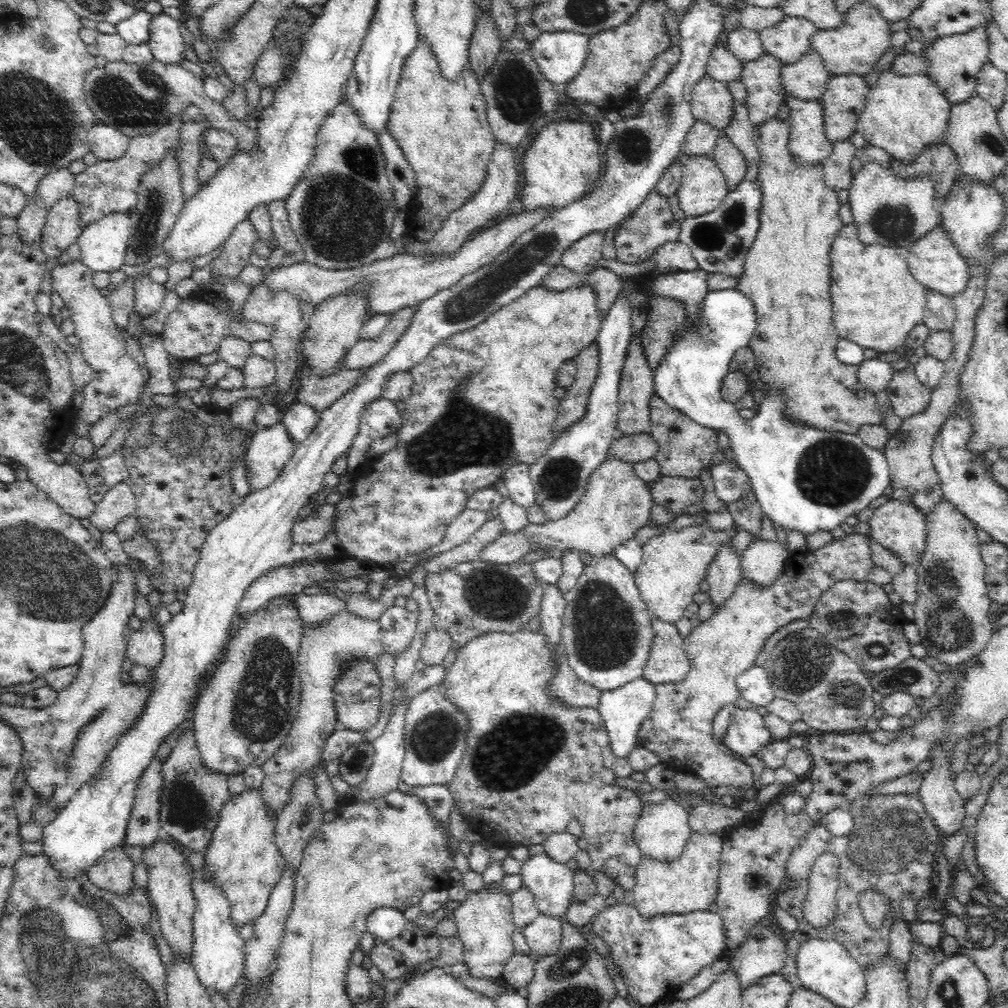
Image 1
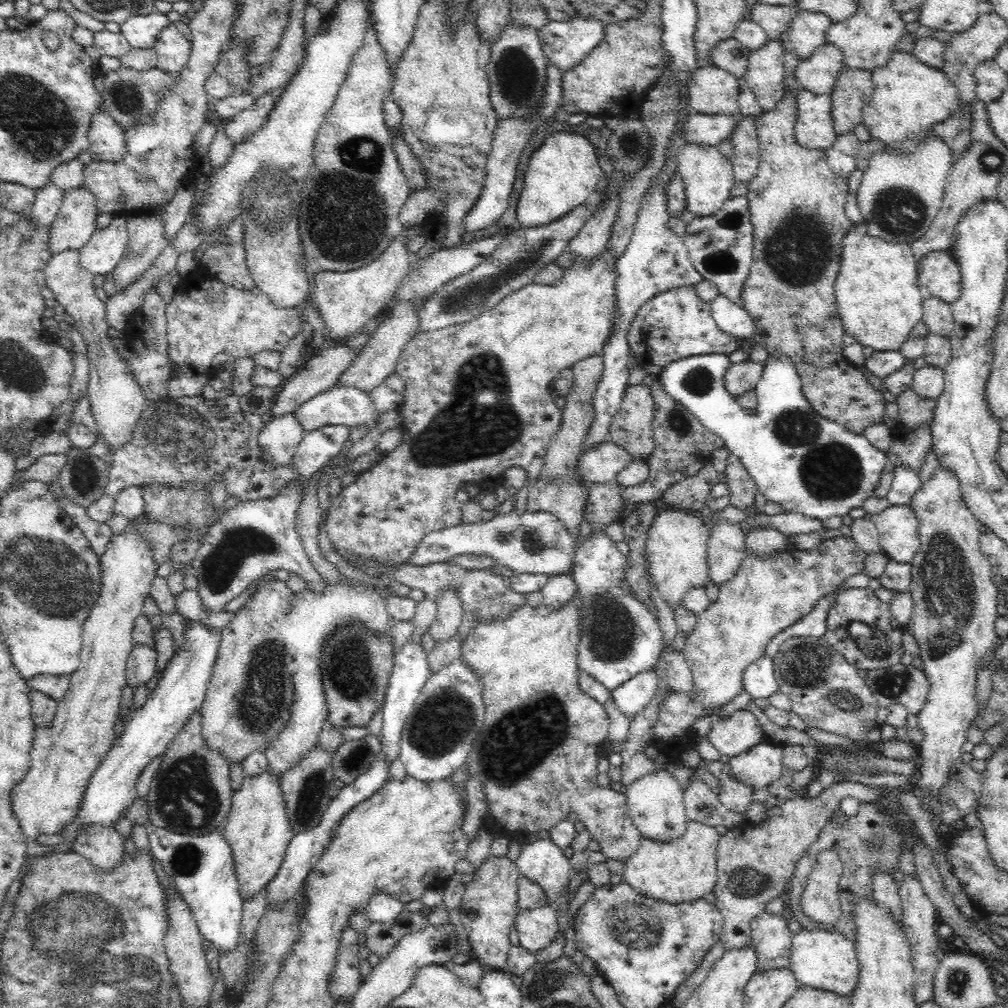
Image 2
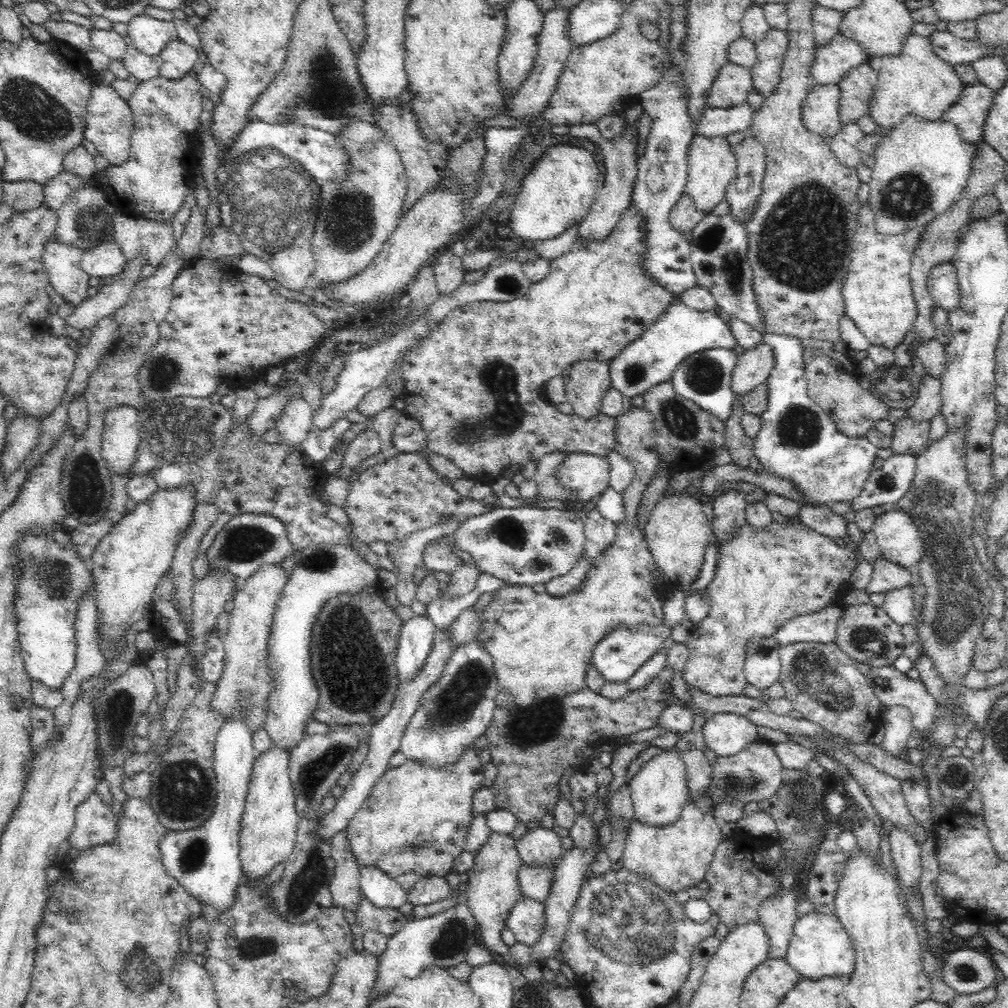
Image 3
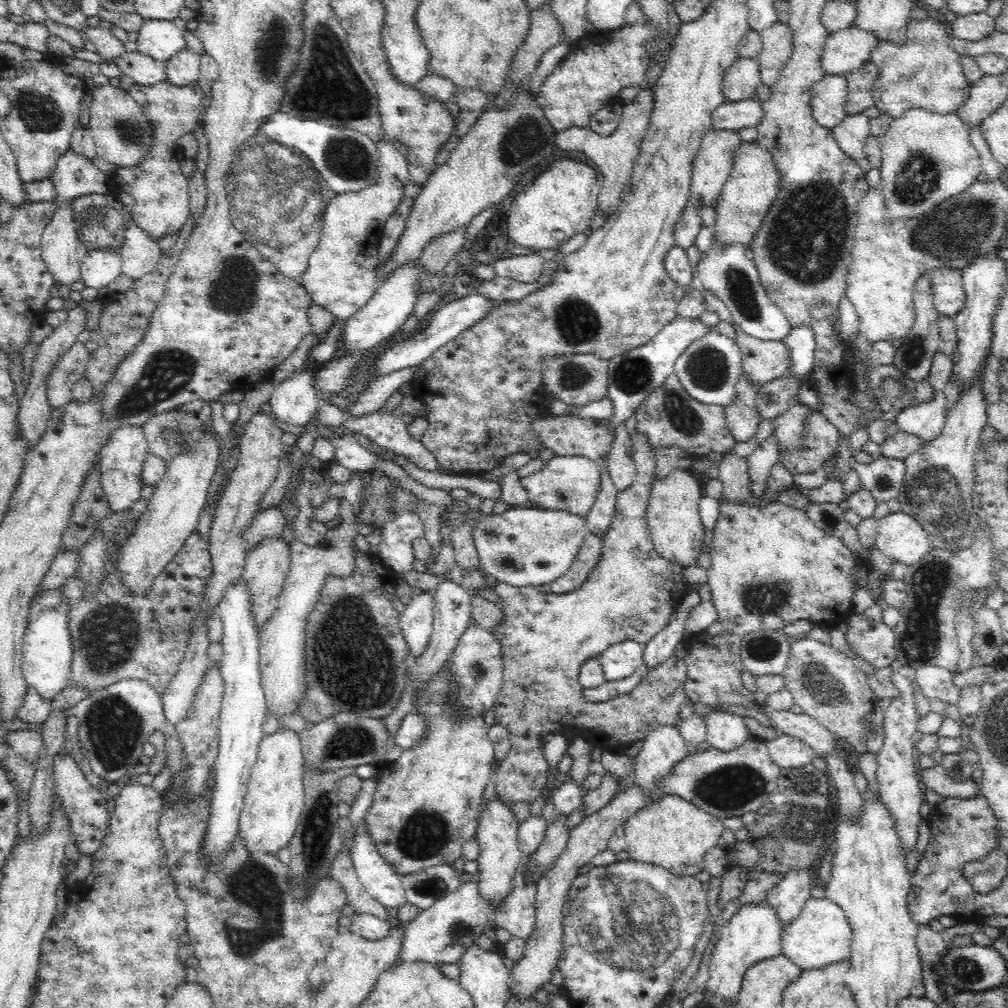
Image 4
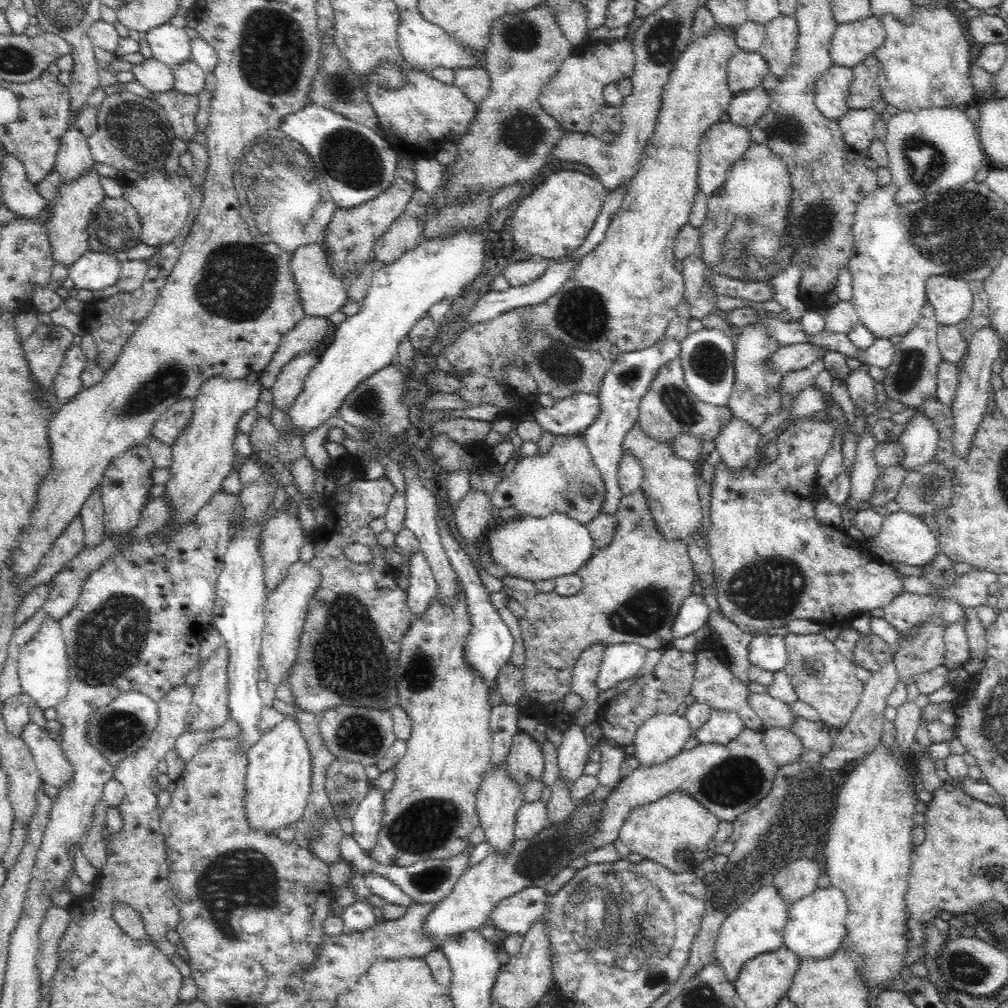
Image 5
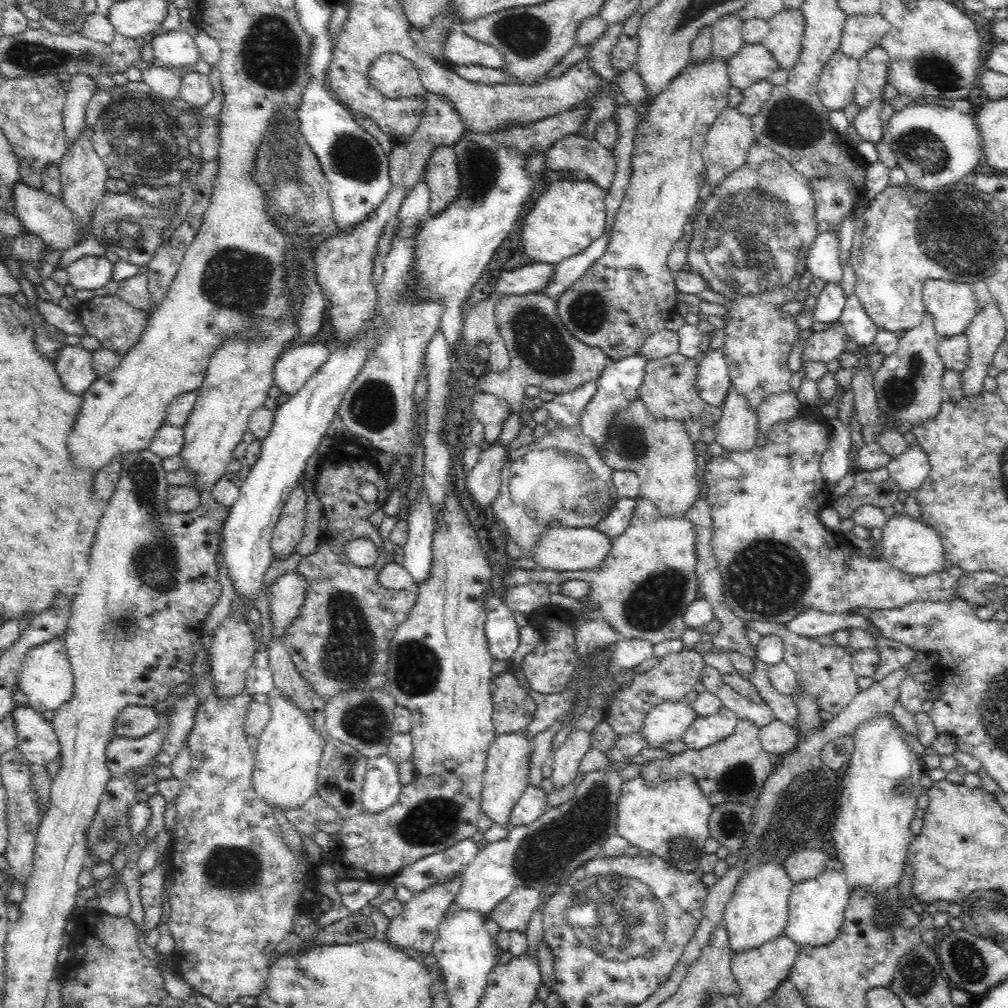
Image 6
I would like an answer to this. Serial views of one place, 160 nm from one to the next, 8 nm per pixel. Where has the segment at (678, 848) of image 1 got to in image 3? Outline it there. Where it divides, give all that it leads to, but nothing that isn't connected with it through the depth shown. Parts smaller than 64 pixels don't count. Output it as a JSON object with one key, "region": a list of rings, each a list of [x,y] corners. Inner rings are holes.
{"region":[[[674,748],[664,750],[660,756],[644,764],[640,772],[628,781],[634,810],[631,820],[653,826],[670,825],[677,820],[689,800],[687,770],[680,756]]]}

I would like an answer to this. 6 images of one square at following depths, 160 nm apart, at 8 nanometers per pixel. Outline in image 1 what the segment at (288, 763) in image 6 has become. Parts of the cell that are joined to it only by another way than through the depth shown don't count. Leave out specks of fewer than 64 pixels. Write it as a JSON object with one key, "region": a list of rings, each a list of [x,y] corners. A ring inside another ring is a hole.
{"region":[[[248,790],[232,797],[220,810],[214,832],[203,852],[210,880],[222,886],[223,895],[231,905],[231,923],[236,930],[254,923],[267,907],[272,889],[286,868],[275,843],[276,818],[270,815],[259,790]]]}

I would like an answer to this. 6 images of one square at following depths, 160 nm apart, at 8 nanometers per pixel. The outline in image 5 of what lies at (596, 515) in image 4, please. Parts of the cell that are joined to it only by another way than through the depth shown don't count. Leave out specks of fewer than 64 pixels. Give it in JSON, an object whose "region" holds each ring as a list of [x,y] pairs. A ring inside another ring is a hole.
{"region":[[[664,336],[648,348],[618,355],[605,372],[598,395],[600,412],[596,420],[593,420],[593,423],[585,430],[585,443],[604,485],[604,500],[600,513],[614,515],[617,512],[620,499],[625,495],[617,479],[620,456],[624,453],[621,446],[625,434],[636,424],[639,405],[656,379],[656,373],[664,364],[678,359],[681,355],[681,342],[682,340]]]}

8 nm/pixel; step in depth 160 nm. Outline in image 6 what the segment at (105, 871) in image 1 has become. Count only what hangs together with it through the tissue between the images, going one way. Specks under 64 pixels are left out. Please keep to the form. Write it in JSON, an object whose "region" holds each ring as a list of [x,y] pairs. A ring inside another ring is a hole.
{"region":[[[17,706],[11,713],[16,722],[17,746],[28,763],[47,768],[49,763],[61,758],[55,731],[41,713],[30,706]]]}

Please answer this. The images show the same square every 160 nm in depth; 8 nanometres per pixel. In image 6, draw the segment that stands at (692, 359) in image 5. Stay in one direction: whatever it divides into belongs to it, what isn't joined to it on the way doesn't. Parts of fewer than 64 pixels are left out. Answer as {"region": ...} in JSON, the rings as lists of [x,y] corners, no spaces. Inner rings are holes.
{"region":[[[708,348],[696,352],[696,383],[695,390],[704,403],[715,407],[724,404],[731,387],[729,366],[722,348]]]}

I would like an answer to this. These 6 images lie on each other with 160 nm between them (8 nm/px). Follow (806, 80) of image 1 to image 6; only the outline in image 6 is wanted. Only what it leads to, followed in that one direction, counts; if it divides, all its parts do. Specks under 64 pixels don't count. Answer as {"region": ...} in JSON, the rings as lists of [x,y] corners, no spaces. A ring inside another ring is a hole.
{"region":[[[880,13],[854,15],[844,22],[839,51],[859,60],[870,49],[879,46],[882,37],[890,30],[890,23]]]}

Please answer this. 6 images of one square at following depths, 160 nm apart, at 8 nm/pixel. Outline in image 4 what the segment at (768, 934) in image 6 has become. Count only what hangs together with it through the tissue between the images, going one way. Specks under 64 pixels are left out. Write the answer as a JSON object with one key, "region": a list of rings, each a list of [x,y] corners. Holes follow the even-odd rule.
{"region":[[[766,900],[756,904],[742,904],[720,930],[721,934],[711,952],[709,976],[705,988],[709,993],[738,1005],[745,972],[752,965],[781,954],[783,930],[780,928],[779,916]]]}

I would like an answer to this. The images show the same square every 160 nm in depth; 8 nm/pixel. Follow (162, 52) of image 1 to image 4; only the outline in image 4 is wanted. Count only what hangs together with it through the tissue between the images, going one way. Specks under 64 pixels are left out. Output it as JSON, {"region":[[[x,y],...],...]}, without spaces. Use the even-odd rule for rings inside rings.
{"region":[[[187,48],[165,61],[166,84],[177,87],[202,83],[199,76],[201,56]]]}

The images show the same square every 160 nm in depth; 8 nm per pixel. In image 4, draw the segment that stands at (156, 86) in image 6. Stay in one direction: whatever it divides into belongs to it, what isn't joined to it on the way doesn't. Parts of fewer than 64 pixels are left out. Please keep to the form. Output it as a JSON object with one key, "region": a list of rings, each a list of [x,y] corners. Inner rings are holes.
{"region":[[[125,51],[120,58],[114,59],[113,62],[126,76],[129,76],[132,82],[138,85],[151,87],[165,81],[165,61],[154,60],[137,51]]]}

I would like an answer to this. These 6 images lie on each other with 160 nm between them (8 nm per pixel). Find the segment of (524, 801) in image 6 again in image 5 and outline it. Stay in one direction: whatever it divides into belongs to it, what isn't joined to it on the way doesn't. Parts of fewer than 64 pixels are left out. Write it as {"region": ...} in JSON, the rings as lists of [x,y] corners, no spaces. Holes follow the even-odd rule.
{"region":[[[541,801],[525,802],[516,813],[515,838],[532,840],[547,824],[547,806]]]}

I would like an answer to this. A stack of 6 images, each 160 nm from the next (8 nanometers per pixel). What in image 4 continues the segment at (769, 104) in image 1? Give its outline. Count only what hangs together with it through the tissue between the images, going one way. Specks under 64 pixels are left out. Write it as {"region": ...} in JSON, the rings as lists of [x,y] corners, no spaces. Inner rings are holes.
{"region":[[[776,21],[770,28],[761,30],[759,35],[763,45],[756,60],[759,64],[760,82],[771,88],[792,55],[792,31],[787,24]]]}

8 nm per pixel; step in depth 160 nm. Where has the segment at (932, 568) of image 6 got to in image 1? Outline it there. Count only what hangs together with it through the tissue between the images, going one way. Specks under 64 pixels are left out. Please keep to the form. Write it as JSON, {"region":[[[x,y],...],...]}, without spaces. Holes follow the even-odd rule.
{"region":[[[890,498],[885,504],[875,508],[868,520],[869,537],[872,542],[895,554],[906,565],[916,565],[926,548],[927,522],[924,515],[911,501]]]}

